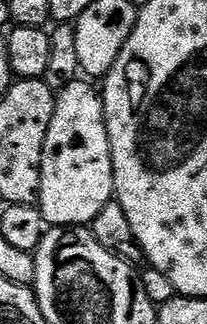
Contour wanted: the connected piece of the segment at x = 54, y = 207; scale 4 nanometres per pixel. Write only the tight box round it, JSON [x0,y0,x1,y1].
[39,81,114,227]

